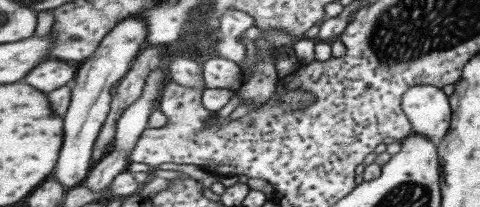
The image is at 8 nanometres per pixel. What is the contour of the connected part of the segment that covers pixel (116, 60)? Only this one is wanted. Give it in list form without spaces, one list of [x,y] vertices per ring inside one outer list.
[[[129,16],[115,24],[99,42],[93,55],[89,56],[77,69],[71,85],[69,109],[63,117],[63,145],[59,159],[53,167],[53,177],[67,191],[83,183],[90,170],[91,152],[98,131],[110,109],[109,91],[125,75],[131,60],[139,53],[139,45],[147,37],[147,24],[141,16]]]

